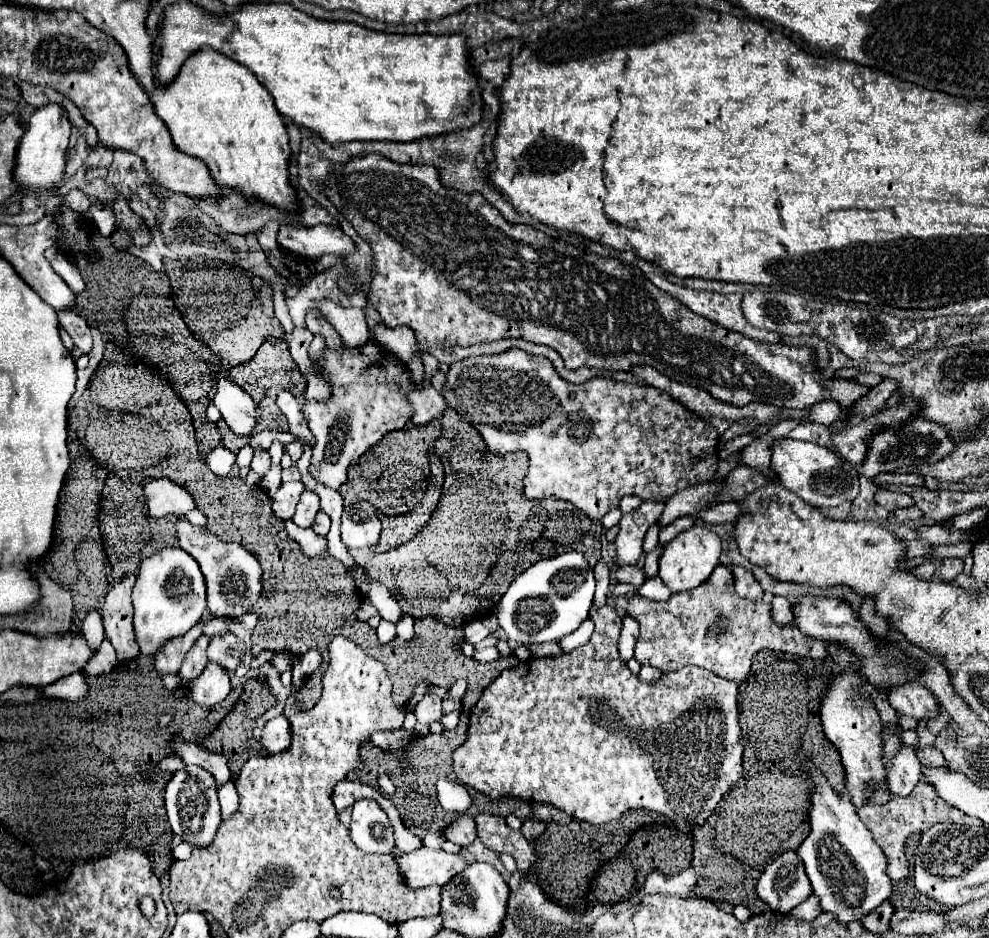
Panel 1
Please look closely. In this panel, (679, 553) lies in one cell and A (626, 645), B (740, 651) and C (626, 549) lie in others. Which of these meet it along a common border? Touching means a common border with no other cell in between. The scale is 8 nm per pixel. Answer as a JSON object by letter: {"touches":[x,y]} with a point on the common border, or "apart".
{"A":"apart","B":{"touches":[700,584]},"C":"apart"}

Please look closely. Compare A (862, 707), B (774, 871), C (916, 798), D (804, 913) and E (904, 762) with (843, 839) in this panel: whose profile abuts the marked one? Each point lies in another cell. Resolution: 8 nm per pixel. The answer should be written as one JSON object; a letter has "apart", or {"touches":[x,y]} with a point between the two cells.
{"A":{"touches":[851,799]},"B":{"touches":[807,878]},"C":{"touches":[871,835]},"D":{"touches":[818,899]},"E":"apart"}

